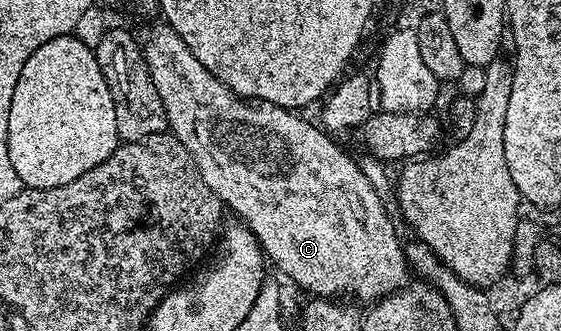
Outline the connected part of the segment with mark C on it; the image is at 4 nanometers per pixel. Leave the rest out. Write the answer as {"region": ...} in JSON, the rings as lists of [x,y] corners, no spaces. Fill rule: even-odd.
{"region":[[[159,20],[156,26],[148,28],[147,42],[145,40],[142,43],[142,49],[149,72],[152,74],[153,83],[157,86],[161,101],[165,106],[170,133],[174,134],[177,140],[181,140],[181,144],[185,144],[185,148],[193,156],[205,184],[209,184],[209,188],[213,188],[216,196],[223,201],[224,207],[230,213],[231,210],[235,213],[236,219],[246,223],[259,242],[264,255],[269,259],[270,265],[272,262],[280,270],[278,273],[284,279],[286,279],[285,277],[292,278],[301,289],[308,290],[308,295],[334,299],[338,295],[338,290],[351,290],[354,286],[367,286],[370,284],[371,278],[390,272],[391,261],[395,257],[397,259],[400,257],[401,239],[399,240],[395,235],[395,226],[391,223],[390,216],[387,215],[387,206],[383,203],[382,196],[375,191],[374,184],[363,175],[362,168],[343,151],[346,149],[336,142],[322,125],[314,126],[313,123],[306,122],[302,118],[302,113],[286,110],[284,106],[274,106],[268,102],[242,98],[240,94],[233,93],[217,75],[209,72],[209,68],[205,68],[205,64],[201,64],[201,60],[197,60],[197,56],[193,56],[193,52],[189,52],[185,40],[181,40],[181,36],[177,32],[173,32],[173,28],[168,26],[166,21]]]}

